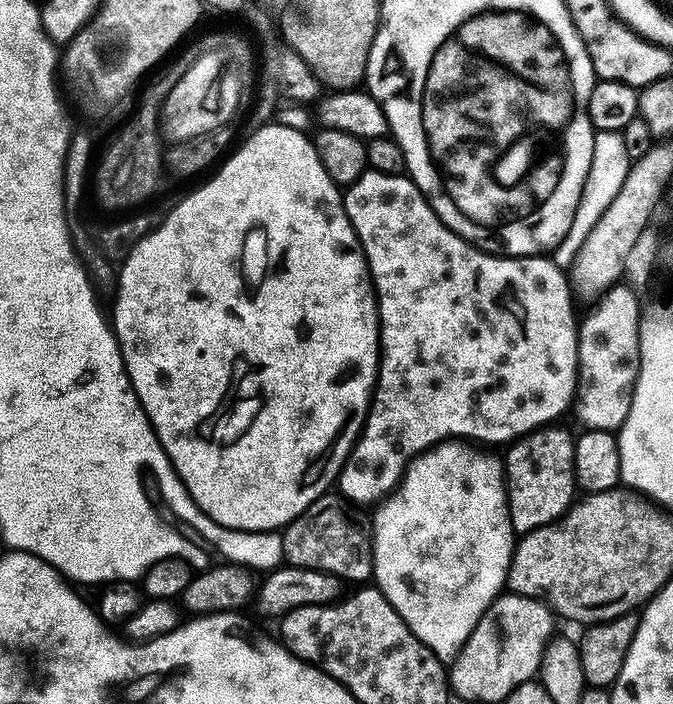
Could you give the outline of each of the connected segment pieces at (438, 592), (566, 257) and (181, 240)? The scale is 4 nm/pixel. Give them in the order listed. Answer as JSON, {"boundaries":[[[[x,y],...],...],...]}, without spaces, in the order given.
{"boundaries":[[[[453,438],[420,453],[404,469],[400,483],[379,501],[376,517],[373,515],[370,520],[375,587],[413,634],[445,662],[456,659],[482,614],[505,591],[508,582],[514,533],[508,513],[504,461],[492,452],[495,451]]],[[[596,132],[594,138],[594,158],[590,158],[590,174],[586,174],[586,186],[582,186],[582,198],[578,198],[578,210],[574,210],[574,222],[570,222],[570,230],[566,230],[566,238],[551,253],[550,259],[559,268],[571,269],[578,250],[582,250],[582,242],[590,230],[606,214],[610,202],[622,190],[622,182],[626,182],[626,174],[632,168],[630,154],[626,154],[626,145],[622,142],[620,132]]],[[[269,122],[257,127],[255,131],[256,133],[228,161],[225,159],[211,173],[213,176],[201,188],[196,188],[189,196],[182,197],[169,210],[168,217],[161,224],[159,221],[155,228],[134,246],[132,253],[119,265],[118,283],[114,288],[116,309],[113,310],[112,316],[110,312],[110,324],[116,333],[116,340],[120,344],[120,353],[124,359],[128,377],[132,383],[132,388],[136,392],[138,402],[144,408],[145,415],[148,416],[155,443],[161,452],[168,455],[168,461],[175,466],[177,474],[180,475],[186,486],[186,490],[190,490],[190,498],[194,498],[194,502],[198,502],[200,509],[210,518],[214,518],[214,522],[218,522],[227,528],[237,528],[243,532],[283,529],[285,524],[288,524],[294,518],[298,518],[298,514],[302,514],[302,510],[306,510],[306,506],[310,506],[310,502],[317,500],[318,497],[324,495],[337,483],[340,469],[348,461],[352,447],[355,446],[356,439],[360,437],[360,431],[364,428],[364,419],[368,416],[368,410],[372,403],[372,394],[376,386],[382,355],[380,350],[380,311],[376,309],[376,290],[372,286],[372,273],[368,270],[368,263],[364,257],[360,239],[356,237],[354,226],[344,209],[344,197],[341,189],[332,181],[330,174],[326,174],[326,166],[322,166],[322,162],[318,158],[315,143],[309,137],[307,140],[307,135],[304,132],[288,128],[279,122]]]]}

